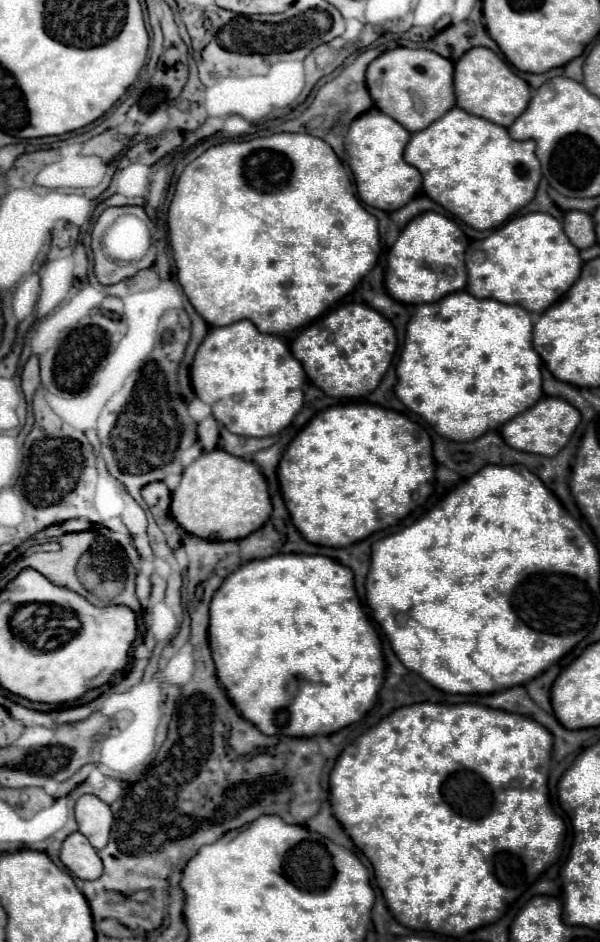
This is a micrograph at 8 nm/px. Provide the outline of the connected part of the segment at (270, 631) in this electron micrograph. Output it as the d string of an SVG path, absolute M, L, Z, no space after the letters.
M288 553L288 555L272 555L266 559L254 559L238 567L216 591L210 603L210 629L208 629L210 649L216 663L218 681L226 689L230 701L236 705L240 715L254 723L262 733L266 735L290 735L290 737L314 737L314 735L330 735L336 733L358 719L362 719L376 703L378 691L384 681L384 659L380 649L380 639L364 615L356 589L354 589L354 575L346 565L340 565L338 561L324 557L324 555L300 555L300 553Z

